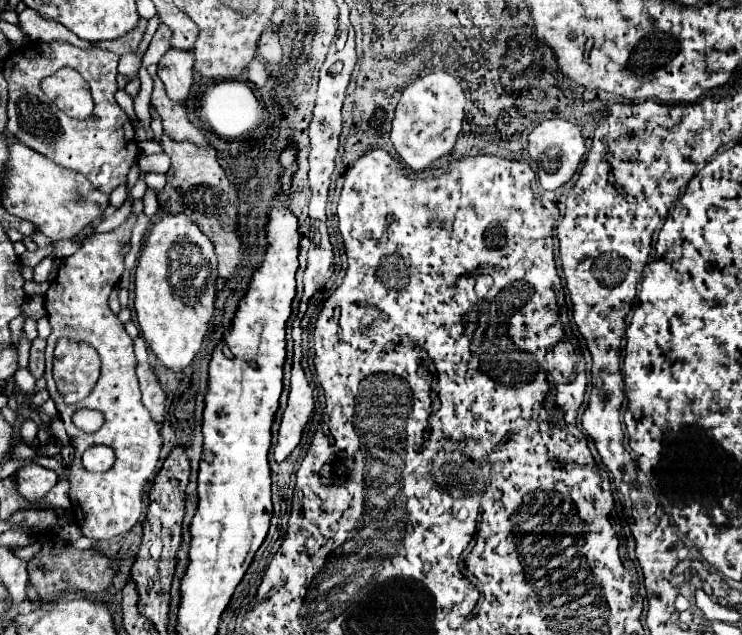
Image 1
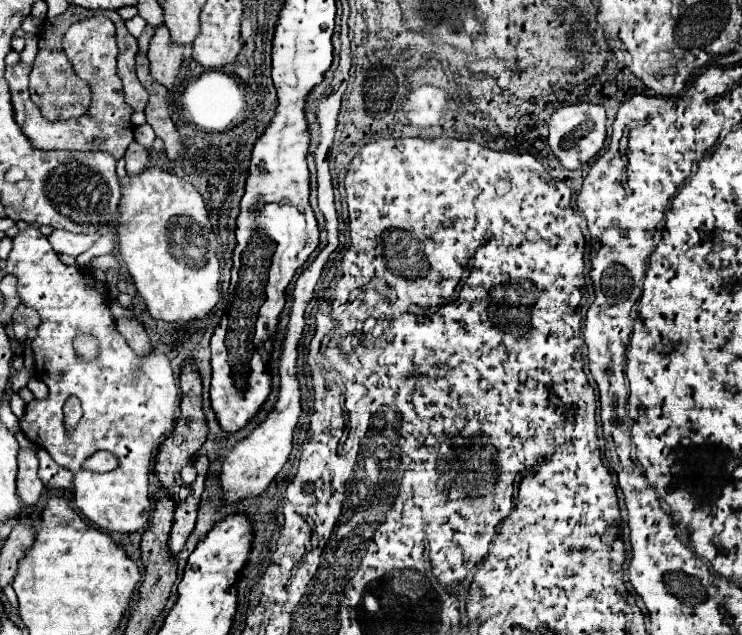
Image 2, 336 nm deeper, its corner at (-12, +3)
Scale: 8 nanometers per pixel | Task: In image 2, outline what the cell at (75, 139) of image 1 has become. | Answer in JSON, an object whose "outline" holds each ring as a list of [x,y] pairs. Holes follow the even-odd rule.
{"outline":[[[90,16],[72,24],[64,36],[64,50],[76,74],[80,74],[80,78],[84,78],[84,82],[88,82],[92,90],[90,110],[82,118],[72,118],[68,122],[48,122],[38,110],[38,106],[30,100],[28,74],[32,66],[18,62],[12,68],[6,66],[6,72],[4,72],[4,78],[10,84],[14,120],[18,122],[20,130],[30,140],[30,144],[38,150],[106,150],[116,160],[122,158],[126,148],[134,142],[134,126],[130,122],[132,110],[124,102],[122,82],[116,74],[118,46],[116,46],[112,20],[104,16]]]}

